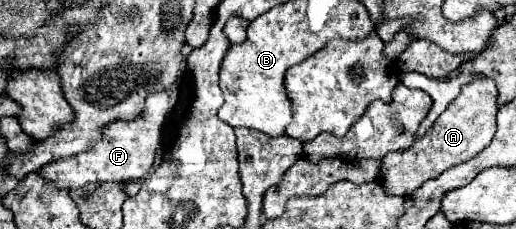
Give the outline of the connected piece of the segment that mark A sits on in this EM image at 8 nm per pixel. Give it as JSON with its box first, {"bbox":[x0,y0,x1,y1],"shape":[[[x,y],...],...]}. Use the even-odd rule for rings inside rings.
{"bbox":[379,79,497,197],"shape":[[[475,79],[461,87],[461,93],[455,101],[447,105],[447,109],[437,117],[431,129],[417,139],[409,149],[401,149],[399,153],[387,153],[381,159],[383,169],[379,169],[379,183],[383,183],[385,193],[407,197],[419,185],[429,179],[435,179],[445,169],[463,163],[475,157],[483,147],[487,147],[497,129],[497,89],[491,79]]]}

